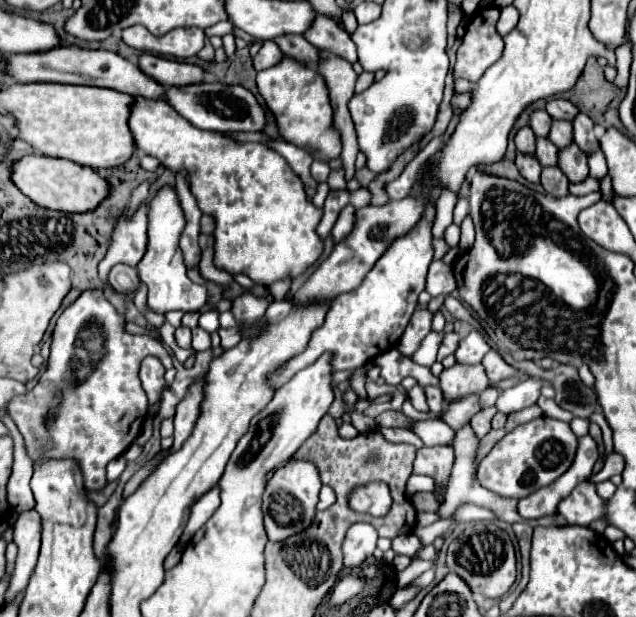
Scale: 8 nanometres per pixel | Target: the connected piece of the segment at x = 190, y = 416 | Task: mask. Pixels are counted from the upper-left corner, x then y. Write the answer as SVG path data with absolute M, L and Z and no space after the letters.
M204 380L192 384L186 398L178 404L178 410L174 416L174 446L170 448L172 452L176 452L176 448L180 448L182 442L190 436L190 432L198 420L202 396L204 396Z

